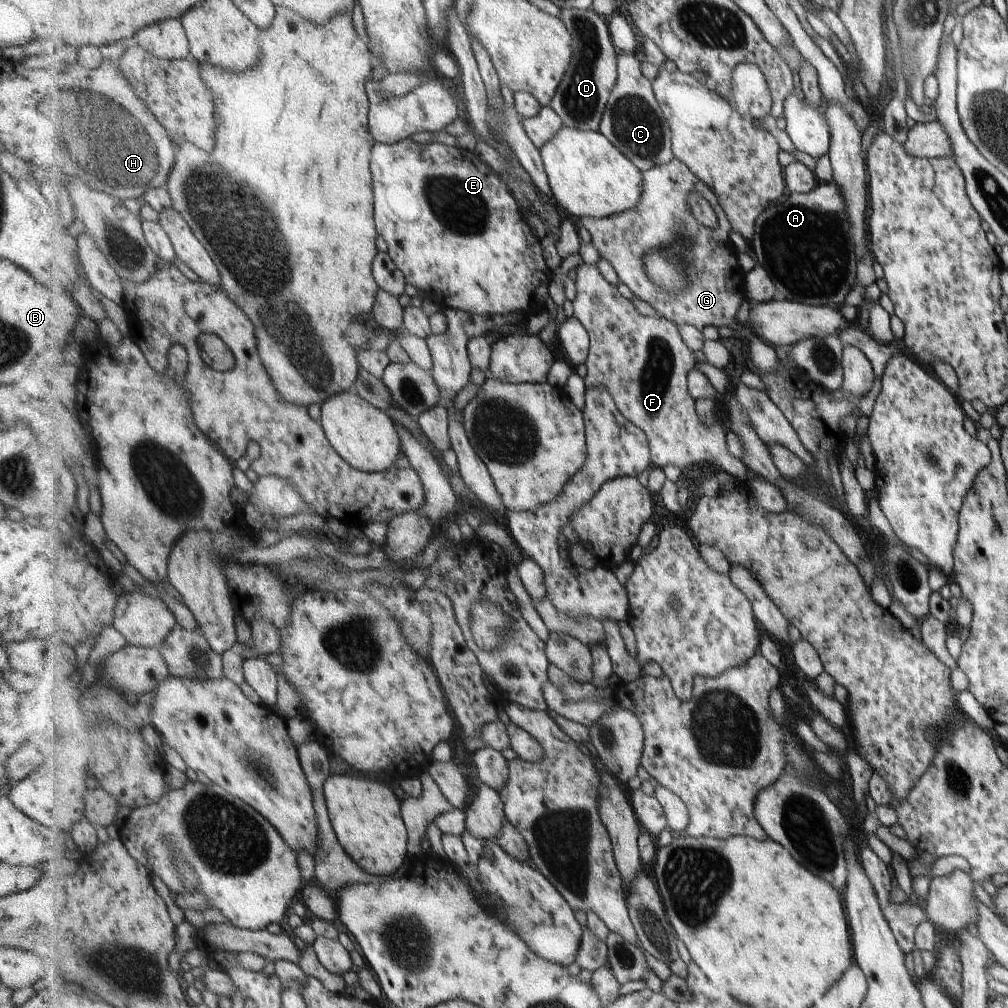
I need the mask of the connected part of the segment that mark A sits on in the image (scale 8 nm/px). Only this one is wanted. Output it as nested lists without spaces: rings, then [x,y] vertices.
[[[832,180],[822,182],[808,193],[788,193],[781,202],[771,205],[755,225],[753,240],[750,244],[757,262],[769,273],[777,287],[777,297],[808,305],[831,305],[841,307],[851,288],[858,282],[858,258],[856,242],[852,236],[846,198],[840,186]]]

